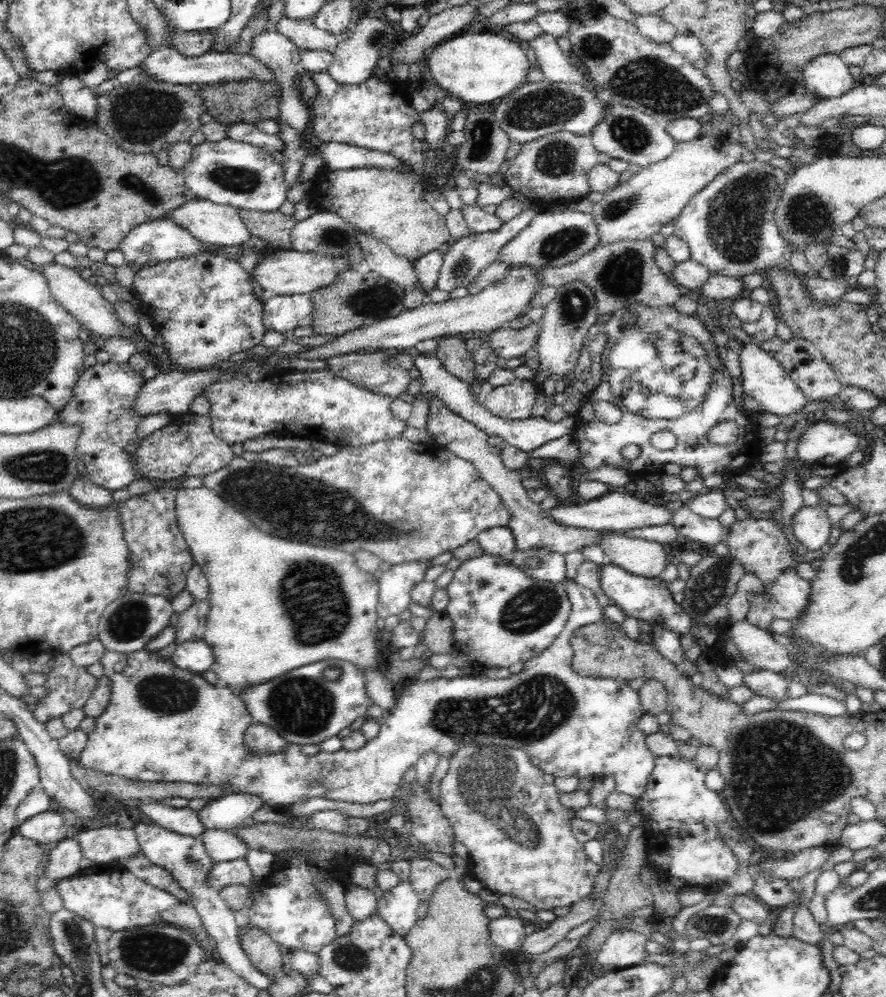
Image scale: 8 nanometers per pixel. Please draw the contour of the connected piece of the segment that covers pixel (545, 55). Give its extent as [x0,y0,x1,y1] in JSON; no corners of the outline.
[525,33,593,87]

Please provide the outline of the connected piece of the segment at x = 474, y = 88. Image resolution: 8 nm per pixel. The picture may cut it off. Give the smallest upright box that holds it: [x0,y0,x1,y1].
[426,28,530,107]

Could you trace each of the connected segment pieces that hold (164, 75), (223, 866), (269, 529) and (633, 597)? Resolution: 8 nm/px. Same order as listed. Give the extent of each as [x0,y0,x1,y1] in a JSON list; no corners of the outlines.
[[139,42,276,85],[206,859,253,890],[203,437,510,565],[600,562,696,638]]

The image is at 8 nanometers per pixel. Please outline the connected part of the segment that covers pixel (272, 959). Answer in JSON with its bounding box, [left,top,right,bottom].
[240,928,283,978]

